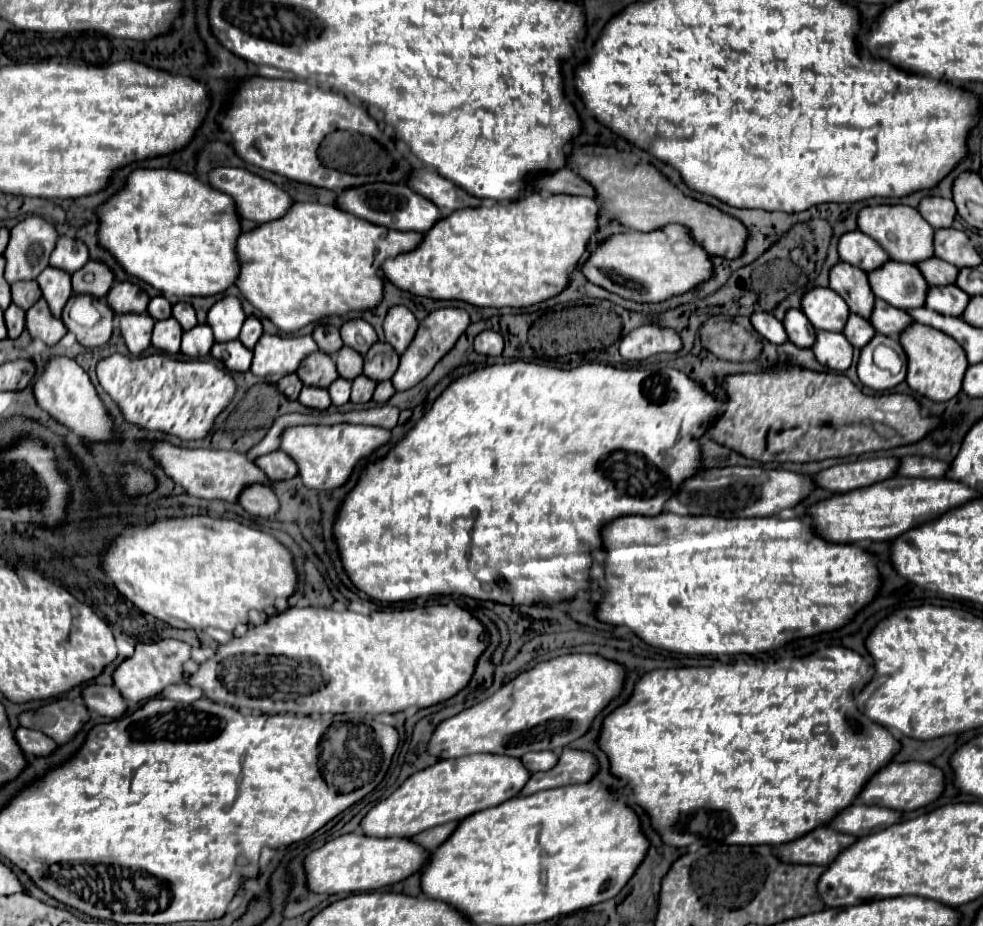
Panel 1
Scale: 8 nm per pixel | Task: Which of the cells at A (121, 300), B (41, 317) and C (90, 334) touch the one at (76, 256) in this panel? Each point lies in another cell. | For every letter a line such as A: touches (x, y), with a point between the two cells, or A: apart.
A: apart
B: apart
C: apart

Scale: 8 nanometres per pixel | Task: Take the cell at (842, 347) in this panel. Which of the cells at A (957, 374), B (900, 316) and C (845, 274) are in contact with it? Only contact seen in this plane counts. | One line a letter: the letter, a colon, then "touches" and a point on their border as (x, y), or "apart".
A: apart
B: apart
C: apart

